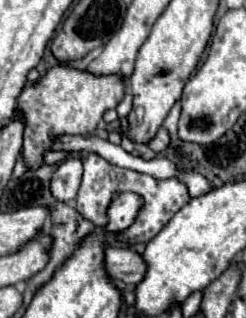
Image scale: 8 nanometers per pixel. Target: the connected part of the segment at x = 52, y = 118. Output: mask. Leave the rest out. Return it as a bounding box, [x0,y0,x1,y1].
[17,63,127,169]

